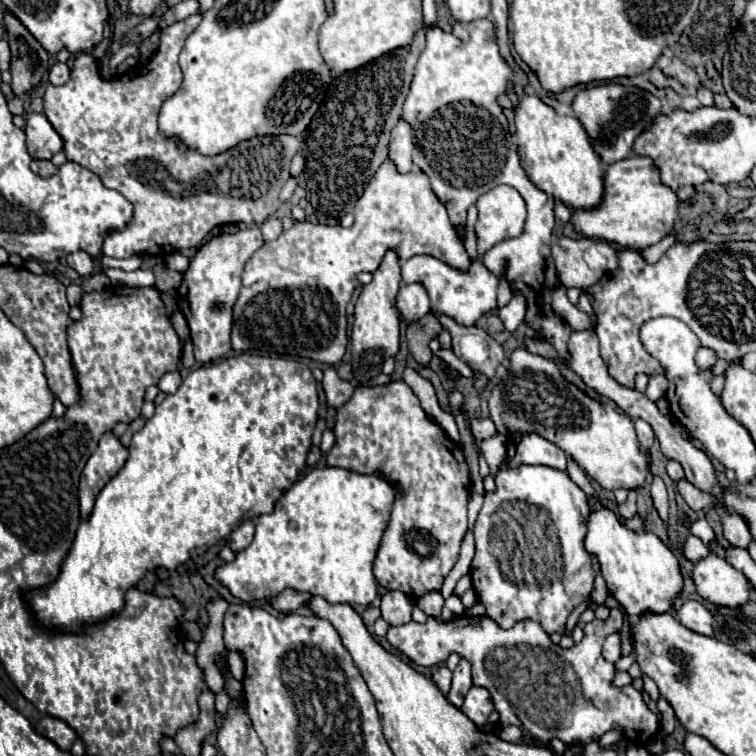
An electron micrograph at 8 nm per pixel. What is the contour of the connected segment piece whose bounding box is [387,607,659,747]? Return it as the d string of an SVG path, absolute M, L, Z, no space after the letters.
M611 607L611 613L605 621L593 619L591 623L583 625L583 639L571 649L563 649L555 645L549 635L543 631L543 627L537 621L519 621L511 629L501 629L493 619L487 615L481 617L457 617L453 621L441 623L435 617L429 617L427 623L417 625L417 623L407 623L399 627L389 627L387 631L387 641L391 647L399 649L403 655L407 655L411 661L423 667L435 667L441 665L449 655L451 649L455 649L461 657L465 657L471 667L473 667L473 685L485 687L491 693L493 705L501 715L501 725L517 725L523 731L531 733L535 739L549 743L553 737L559 737L563 743L591 743L599 741L603 733L609 729L617 727L629 743L635 743L639 747L645 747L649 739L655 737L659 719L657 715L645 705L641 693L629 685L629 687L615 687L613 679L617 675L615 663L609 663L601 655L601 647L607 635L619 631L623 625L623 611L619 607Z

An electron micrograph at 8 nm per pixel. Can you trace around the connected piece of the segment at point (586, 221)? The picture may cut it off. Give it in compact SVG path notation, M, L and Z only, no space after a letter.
M633 155L627 161L617 161L605 169L605 197L599 207L589 211L573 211L575 231L611 241L627 249L643 249L659 243L667 233L675 229L679 219L677 193L661 183L659 169L651 157Z

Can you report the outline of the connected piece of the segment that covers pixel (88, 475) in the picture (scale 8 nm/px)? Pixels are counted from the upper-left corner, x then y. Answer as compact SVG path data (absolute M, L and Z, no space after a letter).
M113 431L103 433L95 453L87 459L79 481L79 505L83 519L89 517L97 493L107 485L113 475L117 475L127 457L129 449L119 441L119 437Z

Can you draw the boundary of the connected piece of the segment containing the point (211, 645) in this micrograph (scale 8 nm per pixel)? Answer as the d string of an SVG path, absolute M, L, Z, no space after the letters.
M223 599L209 603L211 619L205 629L203 641L199 643L199 649L195 653L199 665L203 665L207 685L213 693L219 693L227 683L227 675L225 675L227 647L223 643L223 615L225 615L227 607L229 605Z

